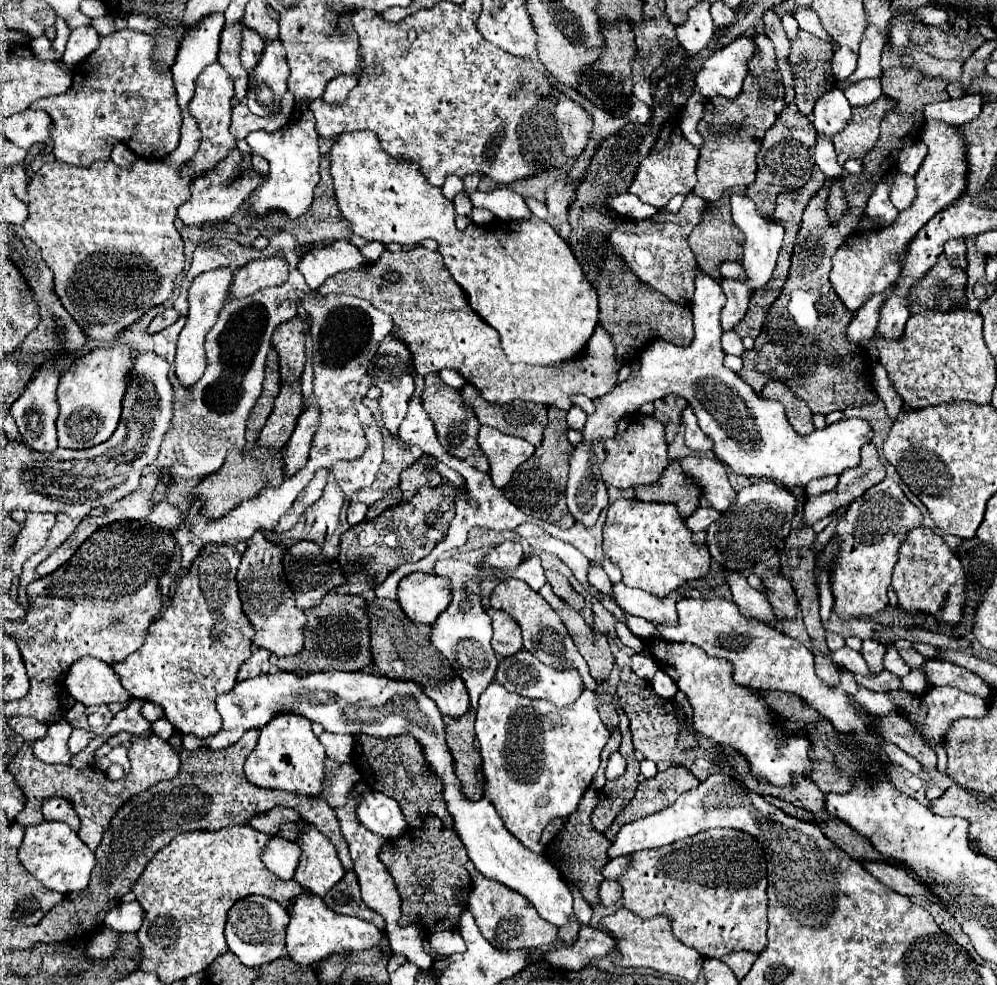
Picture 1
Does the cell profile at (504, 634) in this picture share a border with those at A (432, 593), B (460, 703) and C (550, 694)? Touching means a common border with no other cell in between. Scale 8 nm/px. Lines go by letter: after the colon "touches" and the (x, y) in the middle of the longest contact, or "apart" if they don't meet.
A: apart
B: apart
C: touches (511, 654)

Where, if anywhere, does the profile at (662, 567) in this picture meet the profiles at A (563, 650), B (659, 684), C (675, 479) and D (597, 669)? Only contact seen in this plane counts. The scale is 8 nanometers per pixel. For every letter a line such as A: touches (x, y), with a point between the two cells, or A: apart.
A: apart
B: apart
C: touches (663, 502)
D: apart

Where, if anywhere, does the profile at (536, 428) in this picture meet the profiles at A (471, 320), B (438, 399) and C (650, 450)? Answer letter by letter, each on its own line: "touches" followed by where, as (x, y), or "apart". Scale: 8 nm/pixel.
A: touches (508, 401)
B: touches (471, 407)
C: apart

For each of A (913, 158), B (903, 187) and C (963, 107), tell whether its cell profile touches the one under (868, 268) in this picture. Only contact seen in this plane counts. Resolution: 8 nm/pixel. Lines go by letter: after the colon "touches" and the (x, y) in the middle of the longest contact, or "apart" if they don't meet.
A: touches (923, 158)
B: touches (913, 198)
C: touches (943, 122)

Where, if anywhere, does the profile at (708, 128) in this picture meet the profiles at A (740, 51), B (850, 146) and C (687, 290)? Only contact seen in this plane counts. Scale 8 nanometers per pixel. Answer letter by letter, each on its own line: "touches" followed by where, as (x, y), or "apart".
A: touches (745, 76)
B: apart
C: touches (700, 196)

